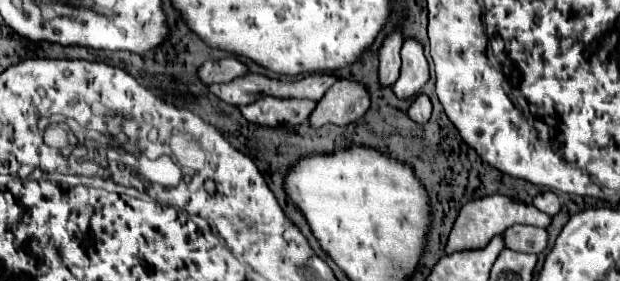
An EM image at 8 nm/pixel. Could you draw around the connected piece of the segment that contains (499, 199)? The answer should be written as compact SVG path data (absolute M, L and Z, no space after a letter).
M499 194L497 196L485 196L485 198L479 198L479 200L467 202L459 210L459 216L457 216L457 220L455 220L453 228L451 228L449 238L447 238L445 254L485 248L493 236L505 232L513 224L527 224L527 226L545 228L545 226L549 226L549 222L551 222L551 216L535 210L533 204L523 204L523 202L517 202L517 200L507 198L507 196L499 196Z

